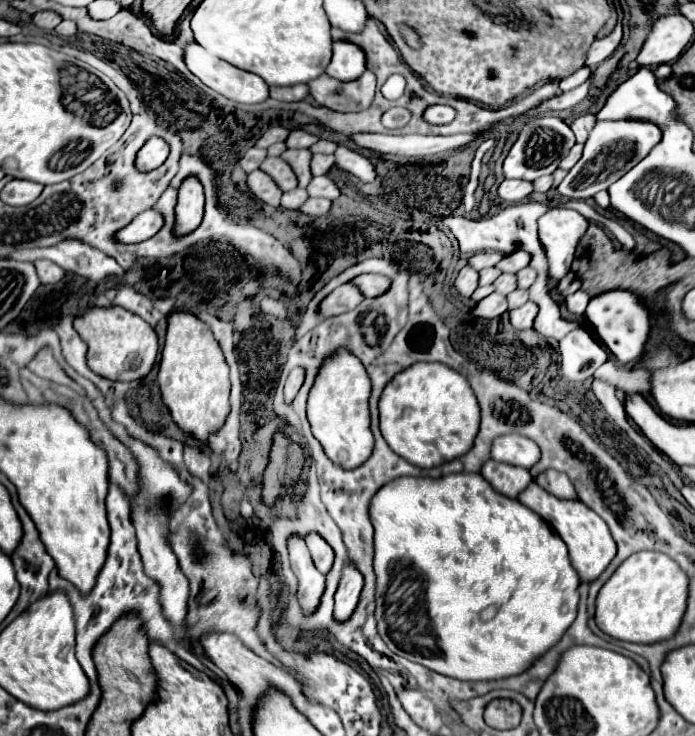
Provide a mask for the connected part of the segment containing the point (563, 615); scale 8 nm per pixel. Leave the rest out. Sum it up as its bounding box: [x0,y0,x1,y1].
[369,473,579,681]

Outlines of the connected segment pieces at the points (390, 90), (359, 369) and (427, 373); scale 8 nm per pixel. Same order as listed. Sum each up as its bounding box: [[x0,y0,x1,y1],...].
[[381,75,405,99],[307,347,373,467],[379,363,479,467]]

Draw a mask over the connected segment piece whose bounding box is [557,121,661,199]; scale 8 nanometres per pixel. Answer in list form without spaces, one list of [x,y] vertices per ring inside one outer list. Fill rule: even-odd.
[[[599,121],[583,147],[583,157],[561,181],[557,191],[569,199],[589,199],[595,193],[609,189],[619,177],[633,169],[661,139],[659,127],[643,121]]]

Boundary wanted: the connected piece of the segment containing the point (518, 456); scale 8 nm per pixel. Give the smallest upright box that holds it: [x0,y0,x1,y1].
[491,433,541,467]

